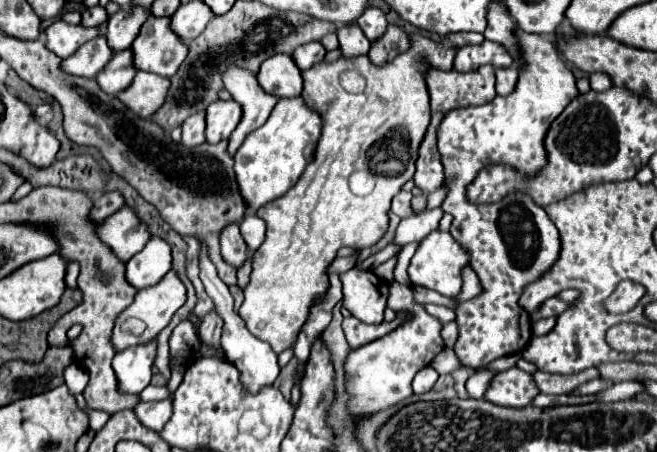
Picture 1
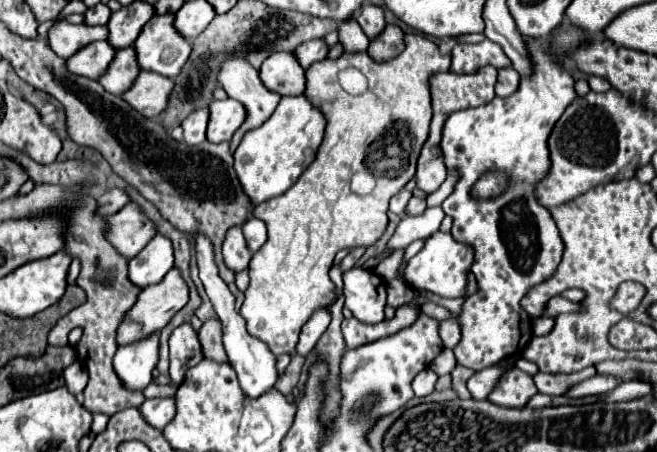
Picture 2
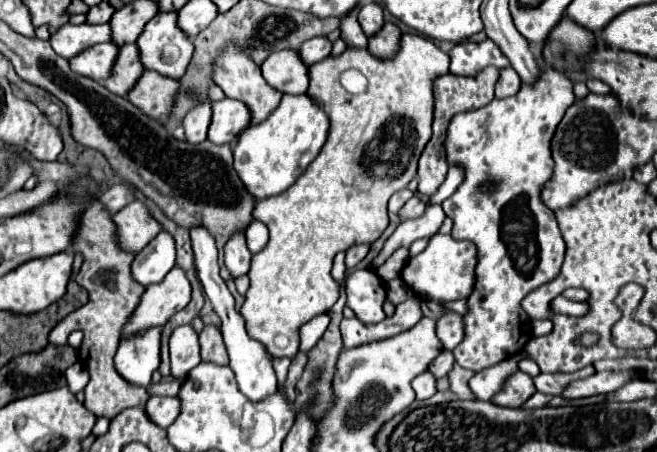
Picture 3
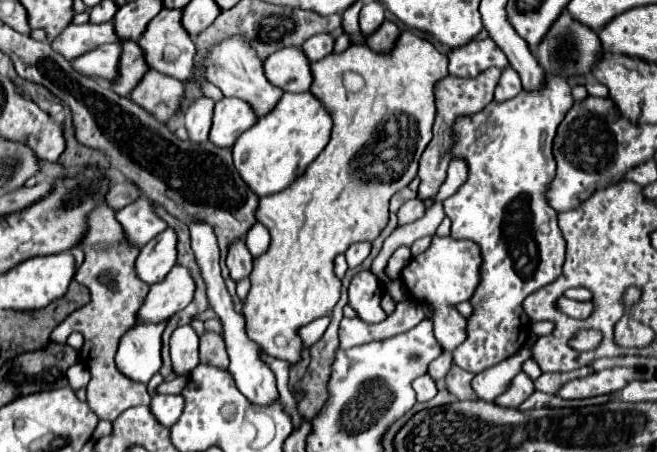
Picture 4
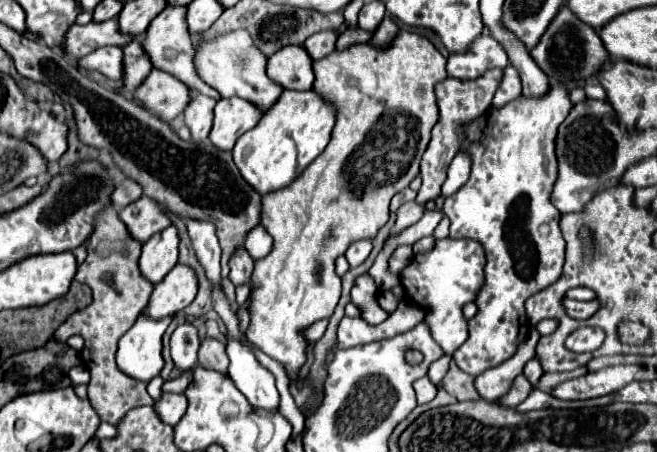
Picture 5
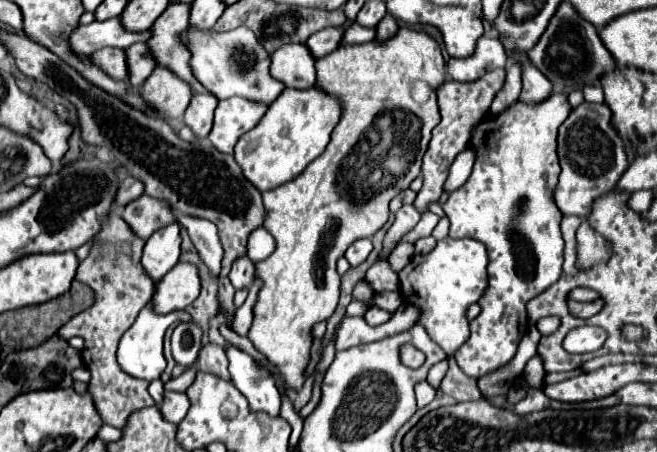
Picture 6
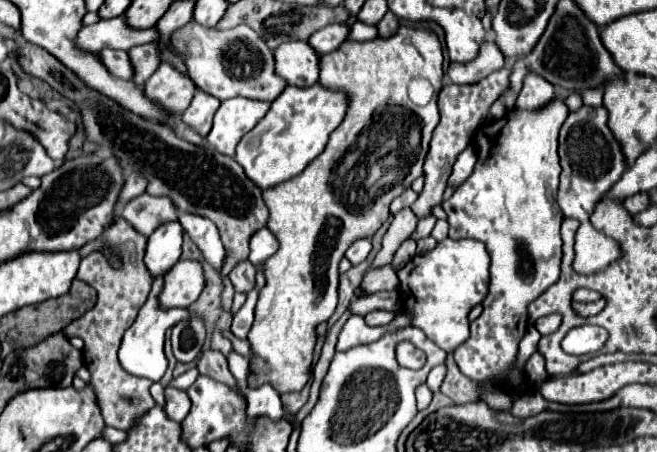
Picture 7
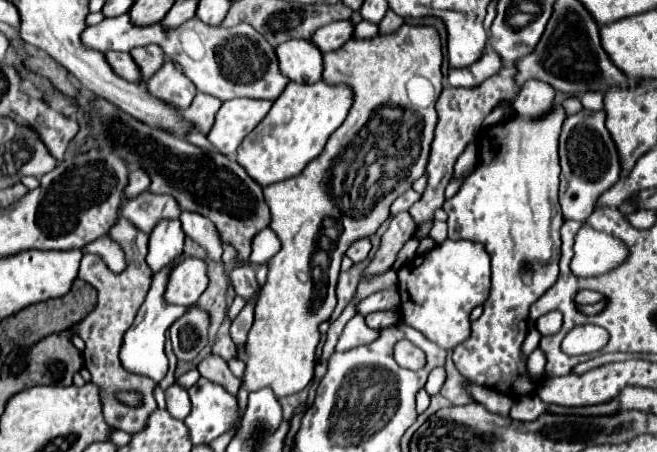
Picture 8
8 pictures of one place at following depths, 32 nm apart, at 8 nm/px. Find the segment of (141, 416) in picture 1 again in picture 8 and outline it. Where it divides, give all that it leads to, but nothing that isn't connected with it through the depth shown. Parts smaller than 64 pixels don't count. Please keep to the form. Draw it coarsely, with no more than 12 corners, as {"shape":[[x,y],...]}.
{"shape":[[172,384],[166,390],[168,412],[184,420],[190,412],[188,392]]}

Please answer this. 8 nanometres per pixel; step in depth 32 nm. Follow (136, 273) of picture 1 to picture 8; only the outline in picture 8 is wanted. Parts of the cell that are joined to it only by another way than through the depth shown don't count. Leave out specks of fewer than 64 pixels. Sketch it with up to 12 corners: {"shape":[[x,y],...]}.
{"shape":[[180,222],[150,234],[146,264],[160,272],[182,254]]}

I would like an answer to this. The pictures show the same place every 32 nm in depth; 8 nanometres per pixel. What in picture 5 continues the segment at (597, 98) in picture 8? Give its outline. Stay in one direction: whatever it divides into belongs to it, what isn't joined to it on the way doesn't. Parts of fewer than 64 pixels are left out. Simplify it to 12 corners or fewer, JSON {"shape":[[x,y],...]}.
{"shape":[[588,80],[584,90],[588,98],[606,98],[604,86]]}

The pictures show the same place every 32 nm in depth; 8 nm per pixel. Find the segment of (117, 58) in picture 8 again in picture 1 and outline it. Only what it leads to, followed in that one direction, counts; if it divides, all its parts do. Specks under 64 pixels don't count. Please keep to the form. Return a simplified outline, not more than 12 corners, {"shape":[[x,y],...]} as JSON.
{"shape":[[96,36],[60,68],[72,76],[96,78],[112,50]]}

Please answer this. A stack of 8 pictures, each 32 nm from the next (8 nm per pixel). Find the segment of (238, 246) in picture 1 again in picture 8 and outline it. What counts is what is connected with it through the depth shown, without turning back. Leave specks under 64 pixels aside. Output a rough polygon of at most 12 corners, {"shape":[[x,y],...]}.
{"shape":[[244,264],[228,276],[236,294],[248,300],[258,292],[254,266]]}

